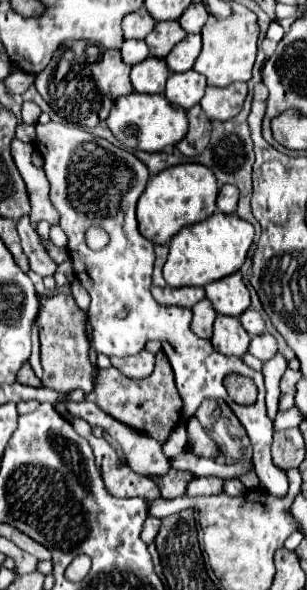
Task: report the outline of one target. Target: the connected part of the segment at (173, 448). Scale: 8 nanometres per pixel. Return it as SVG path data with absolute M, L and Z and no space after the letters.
M178 423L174 427L174 431L170 433L170 437L166 439L166 443L162 445L162 451L168 459L172 459L172 457L180 455L184 449L186 449L186 427L184 427L184 423Z

